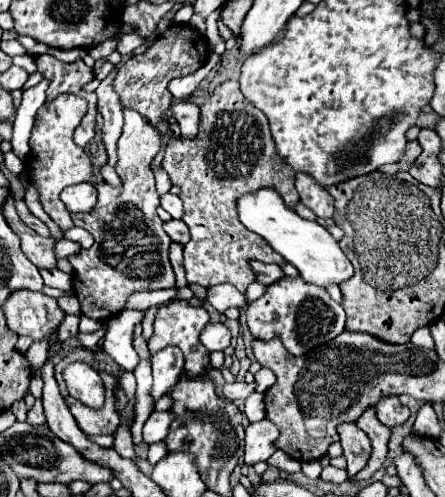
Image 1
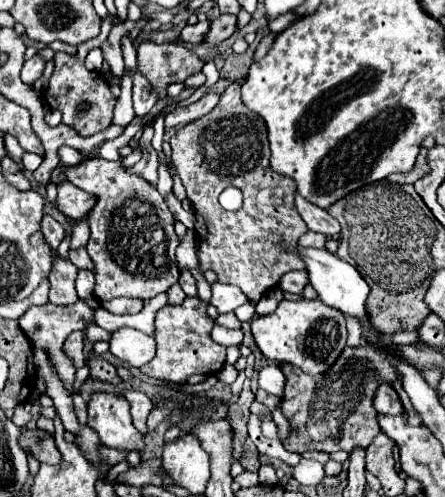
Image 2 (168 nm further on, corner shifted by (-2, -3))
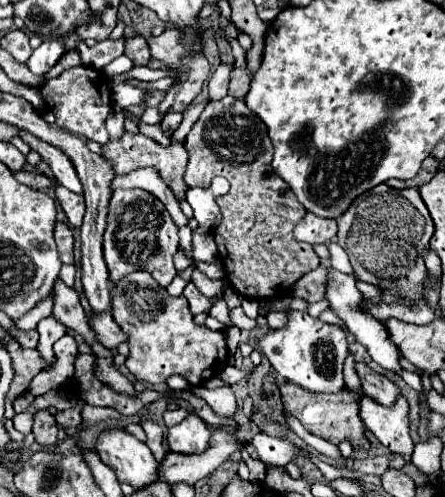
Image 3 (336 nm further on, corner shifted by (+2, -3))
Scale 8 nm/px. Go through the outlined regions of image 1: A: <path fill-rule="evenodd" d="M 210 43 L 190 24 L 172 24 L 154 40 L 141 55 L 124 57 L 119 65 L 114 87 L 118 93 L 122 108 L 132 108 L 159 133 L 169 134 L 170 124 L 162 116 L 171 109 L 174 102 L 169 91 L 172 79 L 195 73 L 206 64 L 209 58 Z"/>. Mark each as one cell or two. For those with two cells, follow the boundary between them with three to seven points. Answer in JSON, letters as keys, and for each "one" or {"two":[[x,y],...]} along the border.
{"A":"one"}

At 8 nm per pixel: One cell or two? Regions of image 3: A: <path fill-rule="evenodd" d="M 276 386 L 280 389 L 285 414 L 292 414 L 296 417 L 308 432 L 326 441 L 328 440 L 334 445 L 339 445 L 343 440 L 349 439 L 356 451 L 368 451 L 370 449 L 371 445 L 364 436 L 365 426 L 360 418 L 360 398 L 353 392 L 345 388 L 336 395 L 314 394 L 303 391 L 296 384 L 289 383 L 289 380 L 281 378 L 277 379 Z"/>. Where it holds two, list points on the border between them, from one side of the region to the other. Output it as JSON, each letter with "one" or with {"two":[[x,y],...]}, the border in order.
{"A":"one"}

